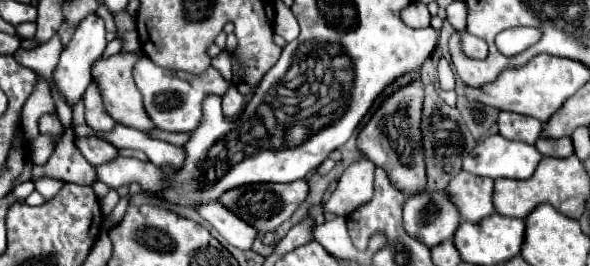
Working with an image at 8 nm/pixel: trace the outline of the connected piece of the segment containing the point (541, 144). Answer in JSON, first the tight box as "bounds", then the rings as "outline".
{"bounds":[535,137,573,157],"outline":[[[561,137],[561,139],[539,139],[535,143],[537,151],[543,155],[543,157],[571,157],[573,155],[573,145],[571,145],[571,139],[569,137]]]}

